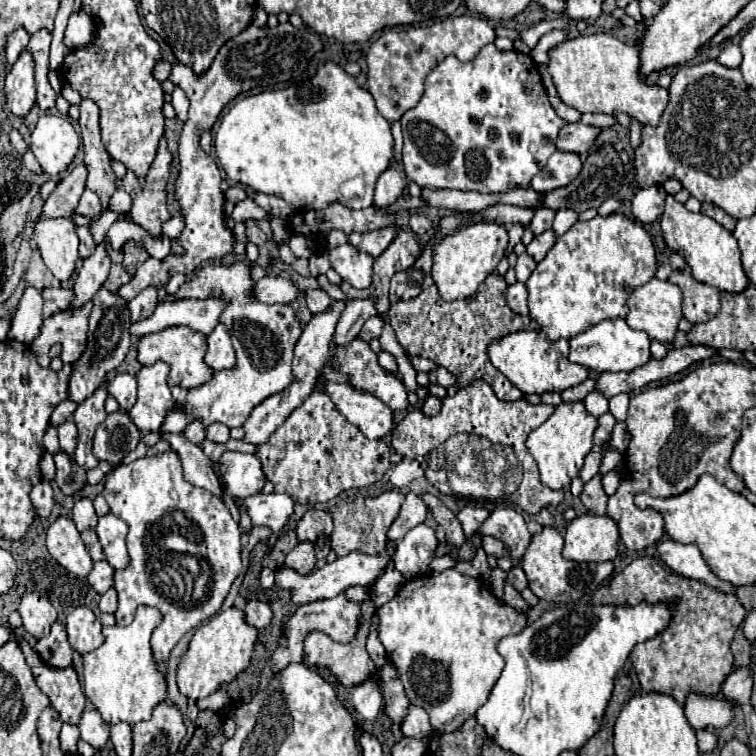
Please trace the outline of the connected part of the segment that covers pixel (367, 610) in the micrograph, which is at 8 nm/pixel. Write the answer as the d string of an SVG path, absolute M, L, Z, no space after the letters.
M359 586L359 588L349 588L349 590L347 590L347 598L359 602L359 604L361 604L361 612L363 612L363 614L361 614L361 622L359 622L359 632L357 632L355 640L349 642L349 644L339 644L339 642L333 642L333 640L331 640L327 634L323 634L323 632L311 632L311 634L307 636L307 640L305 640L305 658L303 658L303 662L305 662L307 666L323 666L323 668L331 670L341 684L345 684L345 686L355 686L355 684L365 682L365 680L377 670L375 664L373 664L373 660L369 658L369 654L367 654L367 650L365 650L365 638L367 638L367 632L369 632L371 614L375 612L375 604L373 604L373 600L371 600L371 596L369 596L369 588L361 588L361 586Z

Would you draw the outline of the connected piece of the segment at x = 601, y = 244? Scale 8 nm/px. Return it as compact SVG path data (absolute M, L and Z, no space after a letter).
M623 214L595 216L587 222L575 222L563 236L557 238L555 246L547 252L547 256L537 264L531 278L527 280L529 288L529 316L539 324L539 328L547 334L547 338L571 340L573 336L589 330L591 326L603 320L615 320L627 316L627 294L631 290L649 282L657 272L655 246L647 230L635 222L625 218Z

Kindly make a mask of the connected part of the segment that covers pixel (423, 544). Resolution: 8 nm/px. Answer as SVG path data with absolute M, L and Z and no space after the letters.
M419 524L411 528L403 540L397 542L393 564L395 568L407 578L419 578L425 574L427 566L431 564L435 550L437 550L437 536L435 530L427 524Z

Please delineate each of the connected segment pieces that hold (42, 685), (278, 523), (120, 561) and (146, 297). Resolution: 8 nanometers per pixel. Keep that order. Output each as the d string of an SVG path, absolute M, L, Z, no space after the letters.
M21 636L15 638L25 654L27 666L31 668L39 690L51 700L51 706L59 712L65 724L77 724L85 708L85 694L81 690L75 668L67 666L63 670L55 670L53 666L47 666L39 658L39 654L31 648L31 644L25 638Z
M255 494L243 500L253 526L267 526L273 532L279 532L291 518L295 502L289 494Z
M105 514L105 516L99 518L99 524L97 524L95 532L97 532L99 542L103 546L107 562L115 570L127 568L127 562L129 562L129 554L127 554L127 548L125 548L127 524L113 514Z
M153 286L145 288L143 292L139 292L131 302L129 302L129 310L131 310L131 320L133 322L139 322L147 316L153 314L155 310L155 304L157 304L157 292Z

